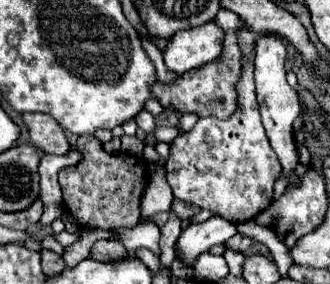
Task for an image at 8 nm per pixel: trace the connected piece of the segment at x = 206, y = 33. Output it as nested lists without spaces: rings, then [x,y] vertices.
[[[208,21],[200,27],[180,31],[168,41],[164,51],[164,63],[170,71],[178,75],[206,65],[220,57],[224,47],[224,29],[214,21]]]

